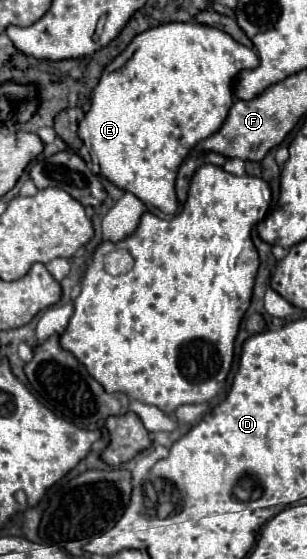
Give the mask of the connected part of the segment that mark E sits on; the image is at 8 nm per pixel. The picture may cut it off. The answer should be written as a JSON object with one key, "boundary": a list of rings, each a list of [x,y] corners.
{"boundary":[[[172,22],[150,28],[138,34],[128,48],[104,68],[92,92],[92,106],[80,122],[78,134],[82,134],[82,140],[90,144],[98,156],[104,178],[124,192],[136,194],[144,204],[164,214],[174,214],[178,210],[174,192],[178,166],[200,140],[206,140],[222,126],[232,106],[232,82],[236,74],[256,66],[258,56],[254,50],[238,44],[230,34],[218,28],[194,22]]]}

